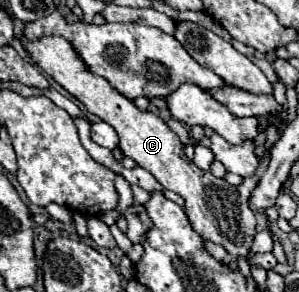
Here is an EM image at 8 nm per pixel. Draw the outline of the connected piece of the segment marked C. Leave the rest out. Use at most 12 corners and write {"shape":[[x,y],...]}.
{"shape":[[66,39],[24,49],[118,147],[184,199],[202,239],[250,255],[248,207],[268,153],[238,187],[198,169],[160,117],[80,63]]}

